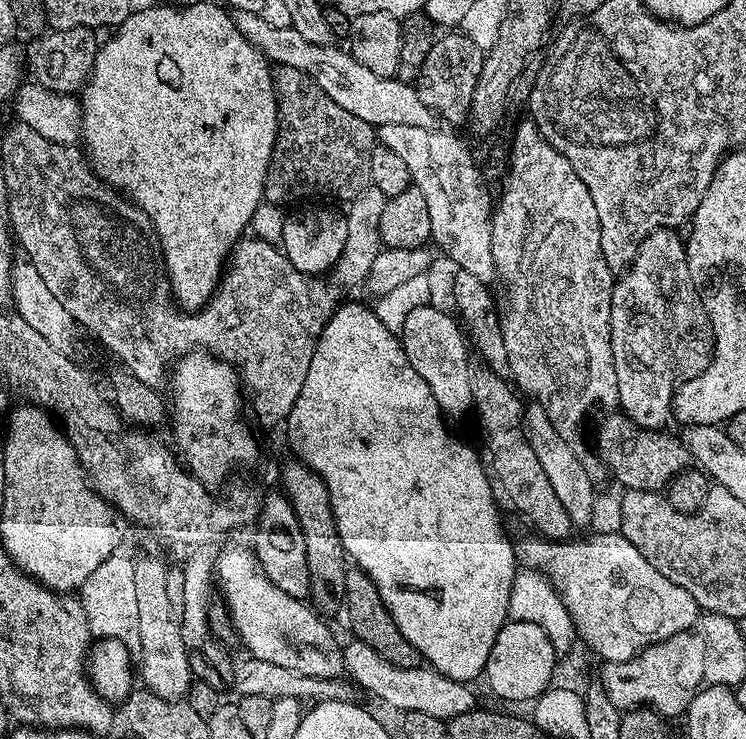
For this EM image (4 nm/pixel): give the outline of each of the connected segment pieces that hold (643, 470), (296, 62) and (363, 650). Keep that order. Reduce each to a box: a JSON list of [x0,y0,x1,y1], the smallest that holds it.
[[594,410,692,492],[232,10,438,129],[343,638,478,721]]

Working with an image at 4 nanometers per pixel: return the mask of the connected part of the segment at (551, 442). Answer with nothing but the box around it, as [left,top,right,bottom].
[524,402,596,525]

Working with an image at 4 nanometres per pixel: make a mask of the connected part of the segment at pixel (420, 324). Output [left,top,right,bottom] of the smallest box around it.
[398,303,474,417]

